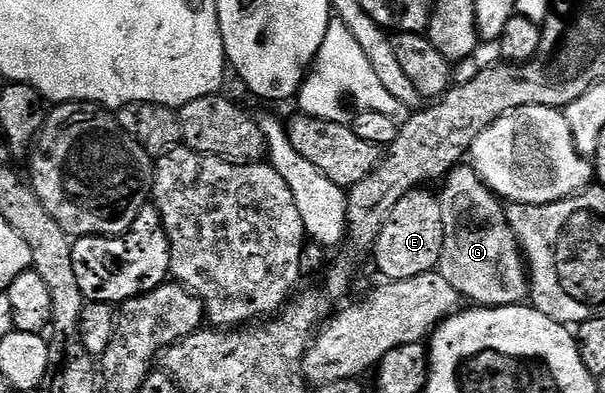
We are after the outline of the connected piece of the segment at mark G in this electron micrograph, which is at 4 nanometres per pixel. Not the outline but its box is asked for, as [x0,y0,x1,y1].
[437,164,529,306]

